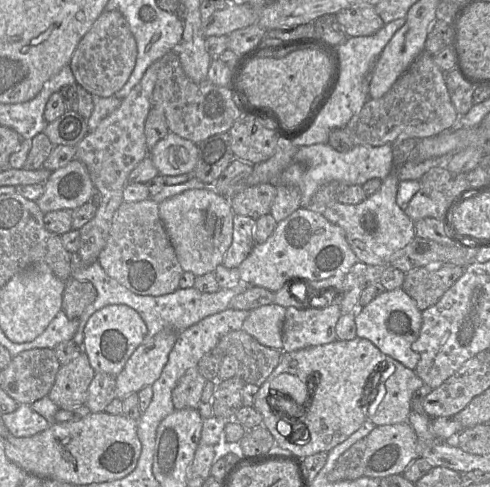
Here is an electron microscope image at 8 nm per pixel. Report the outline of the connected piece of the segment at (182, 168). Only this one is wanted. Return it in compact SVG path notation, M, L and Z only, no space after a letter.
M169 131L148 156L161 176L191 174L197 163L197 144Z

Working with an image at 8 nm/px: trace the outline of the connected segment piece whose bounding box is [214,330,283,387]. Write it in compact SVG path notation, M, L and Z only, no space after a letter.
M243 330L224 335L214 348L221 356L233 356L238 363L236 377L244 384L261 386L282 357L282 351L261 345Z

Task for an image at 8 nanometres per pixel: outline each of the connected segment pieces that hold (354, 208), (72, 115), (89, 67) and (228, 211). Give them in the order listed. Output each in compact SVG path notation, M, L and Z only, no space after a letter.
M398 137L392 145L393 170L382 180L380 188L367 196L358 204L343 204L333 202L323 209L323 216L331 223L341 227L349 246L359 262L374 266L388 266L391 257L409 244L415 235L414 222L407 216L405 210L396 203L399 178L398 169L408 160L411 150L418 139L412 137Z
M65 111L53 122L47 123L42 131L56 145L76 145L87 135L87 120L77 111Z
M104 11L80 40L69 66L76 79L91 95L110 97L128 81L137 59L137 43L129 24L119 11Z
M211 187L190 189L167 198L158 204L159 216L185 272L200 276L214 272L232 241L233 217L230 199Z

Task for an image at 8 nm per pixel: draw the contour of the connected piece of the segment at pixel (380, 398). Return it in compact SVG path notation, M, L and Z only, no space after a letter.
M385 355L382 364L377 368L375 377L379 378L379 390L375 404L367 408L373 410L373 419L368 419L375 426L397 424L408 421L410 400L413 393L424 383L414 370L405 367L397 360Z

